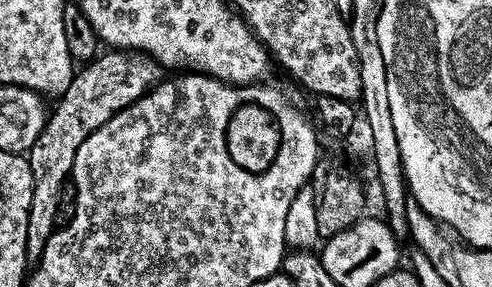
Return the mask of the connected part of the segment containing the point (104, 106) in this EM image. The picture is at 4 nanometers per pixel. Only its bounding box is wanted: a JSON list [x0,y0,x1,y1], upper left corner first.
[26,48,162,259]

